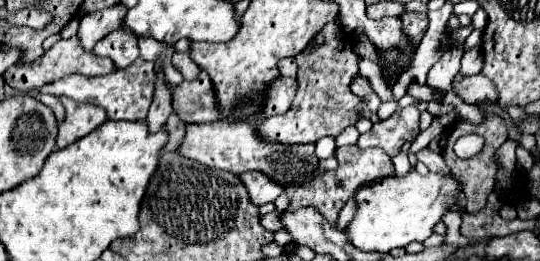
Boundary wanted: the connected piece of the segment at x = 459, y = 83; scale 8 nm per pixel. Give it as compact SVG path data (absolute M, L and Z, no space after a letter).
M458 73L452 81L452 89L466 103L484 103L484 101L496 103L496 99L498 99L494 83L490 79L486 79L484 75L464 77L464 75Z

